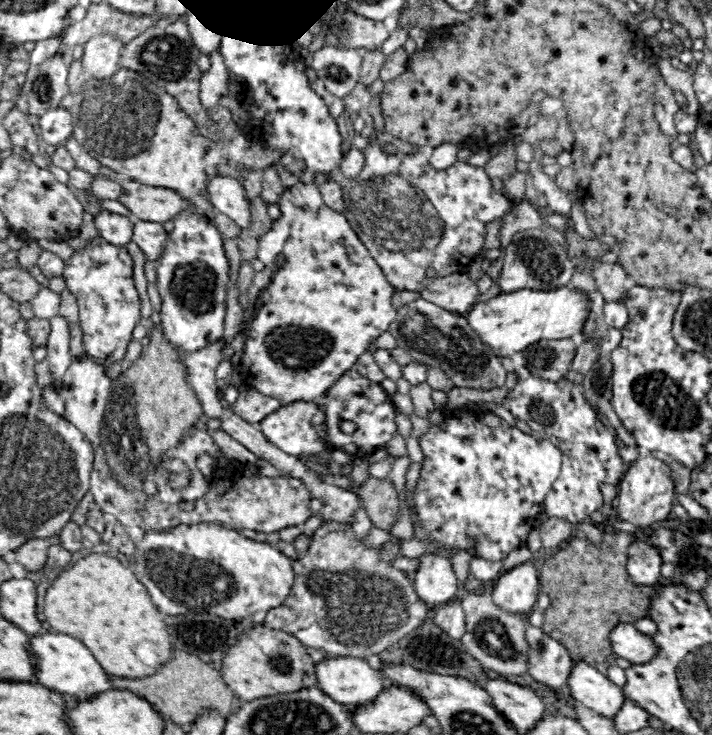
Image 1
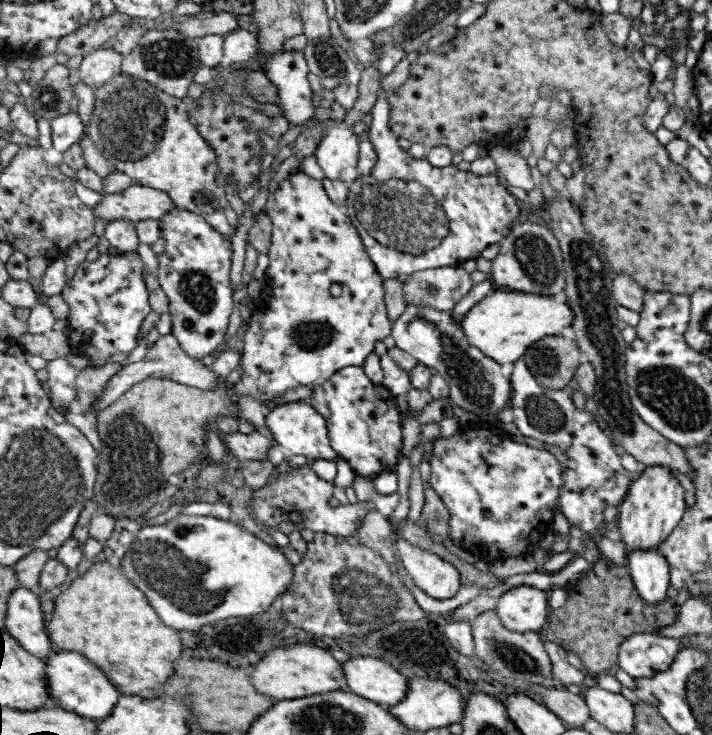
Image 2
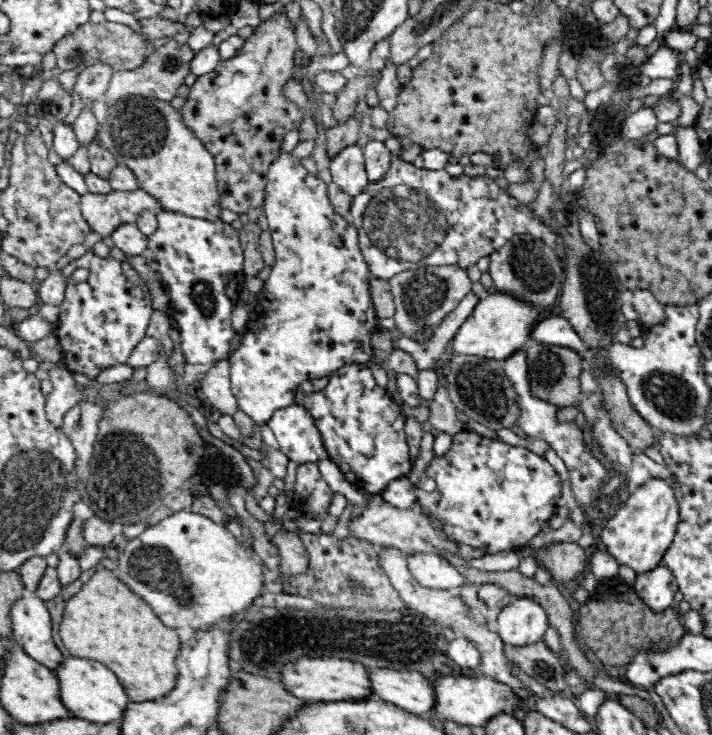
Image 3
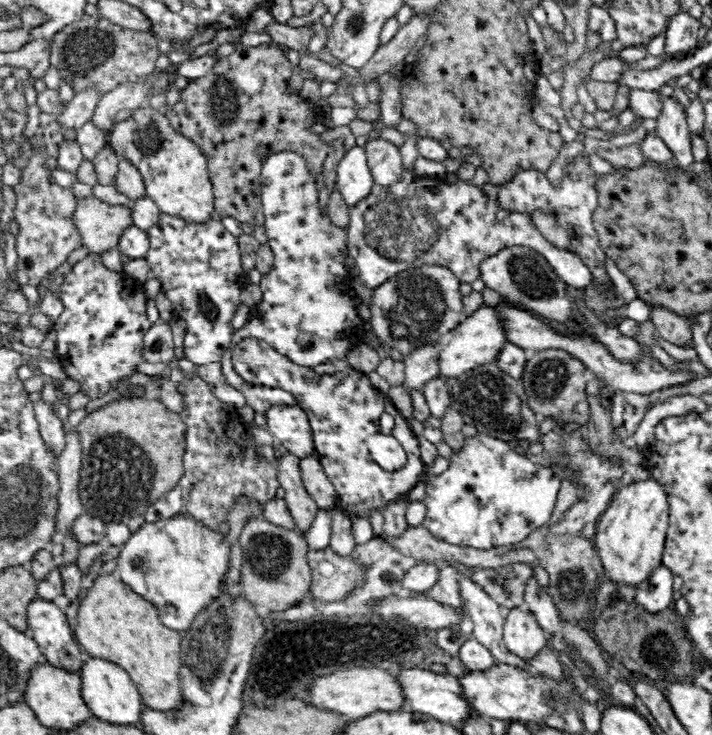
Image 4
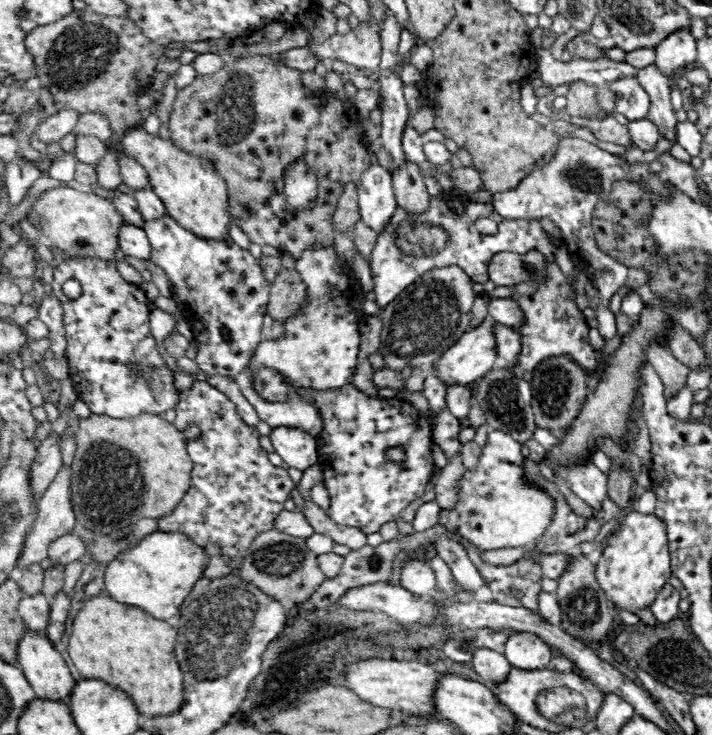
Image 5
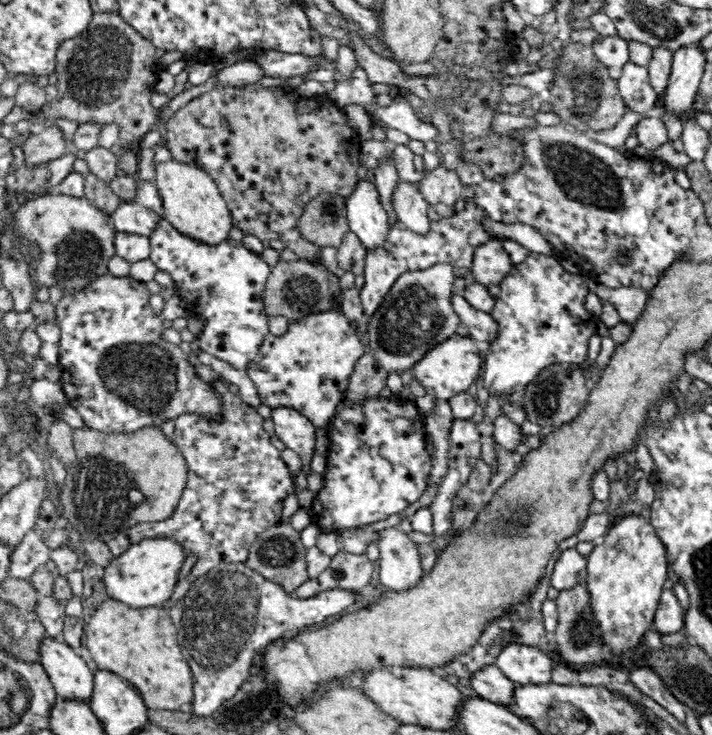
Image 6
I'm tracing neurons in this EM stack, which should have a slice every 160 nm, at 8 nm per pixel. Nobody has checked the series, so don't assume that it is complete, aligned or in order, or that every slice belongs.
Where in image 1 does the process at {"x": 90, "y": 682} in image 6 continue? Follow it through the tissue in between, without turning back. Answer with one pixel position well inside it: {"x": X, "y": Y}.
{"x": 19, "y": 595}

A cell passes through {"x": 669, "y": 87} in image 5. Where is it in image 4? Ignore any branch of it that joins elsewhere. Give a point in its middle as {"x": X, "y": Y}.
{"x": 672, "y": 127}

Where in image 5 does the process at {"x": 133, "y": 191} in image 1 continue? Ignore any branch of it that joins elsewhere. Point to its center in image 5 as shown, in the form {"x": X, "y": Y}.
{"x": 73, "y": 220}

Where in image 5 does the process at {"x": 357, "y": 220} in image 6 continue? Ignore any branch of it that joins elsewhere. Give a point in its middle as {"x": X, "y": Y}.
{"x": 378, "y": 200}

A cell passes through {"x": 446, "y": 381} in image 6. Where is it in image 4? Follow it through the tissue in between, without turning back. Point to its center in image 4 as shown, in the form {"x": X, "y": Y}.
{"x": 478, "y": 341}

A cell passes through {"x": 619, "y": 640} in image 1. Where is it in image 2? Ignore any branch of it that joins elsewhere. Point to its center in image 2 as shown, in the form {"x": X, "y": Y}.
{"x": 644, "y": 655}

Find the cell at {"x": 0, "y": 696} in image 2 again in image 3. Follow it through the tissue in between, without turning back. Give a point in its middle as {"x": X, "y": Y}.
{"x": 32, "y": 691}

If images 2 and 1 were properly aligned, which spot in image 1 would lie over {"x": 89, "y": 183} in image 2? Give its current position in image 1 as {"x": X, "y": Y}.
{"x": 84, "y": 181}

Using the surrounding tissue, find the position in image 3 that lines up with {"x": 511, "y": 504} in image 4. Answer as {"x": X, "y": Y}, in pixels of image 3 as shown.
{"x": 512, "y": 504}

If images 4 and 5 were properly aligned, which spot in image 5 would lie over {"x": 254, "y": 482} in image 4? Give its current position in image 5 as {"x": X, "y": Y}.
{"x": 258, "y": 496}

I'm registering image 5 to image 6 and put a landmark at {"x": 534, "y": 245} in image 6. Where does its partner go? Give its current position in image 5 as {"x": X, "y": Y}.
{"x": 539, "y": 241}

